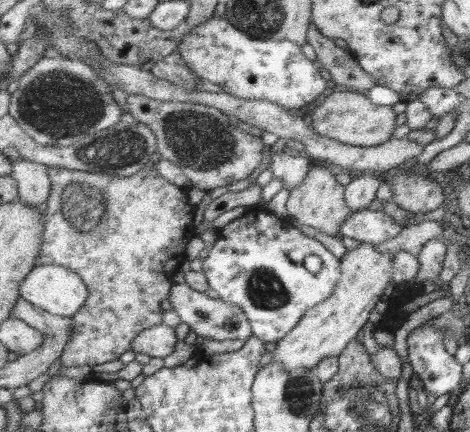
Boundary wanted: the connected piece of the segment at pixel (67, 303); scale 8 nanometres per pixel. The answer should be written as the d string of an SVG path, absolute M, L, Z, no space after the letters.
M57 264L35 266L22 282L20 292L21 296L34 306L39 306L54 315L63 317L73 317L90 298L88 285L83 278L70 267Z

